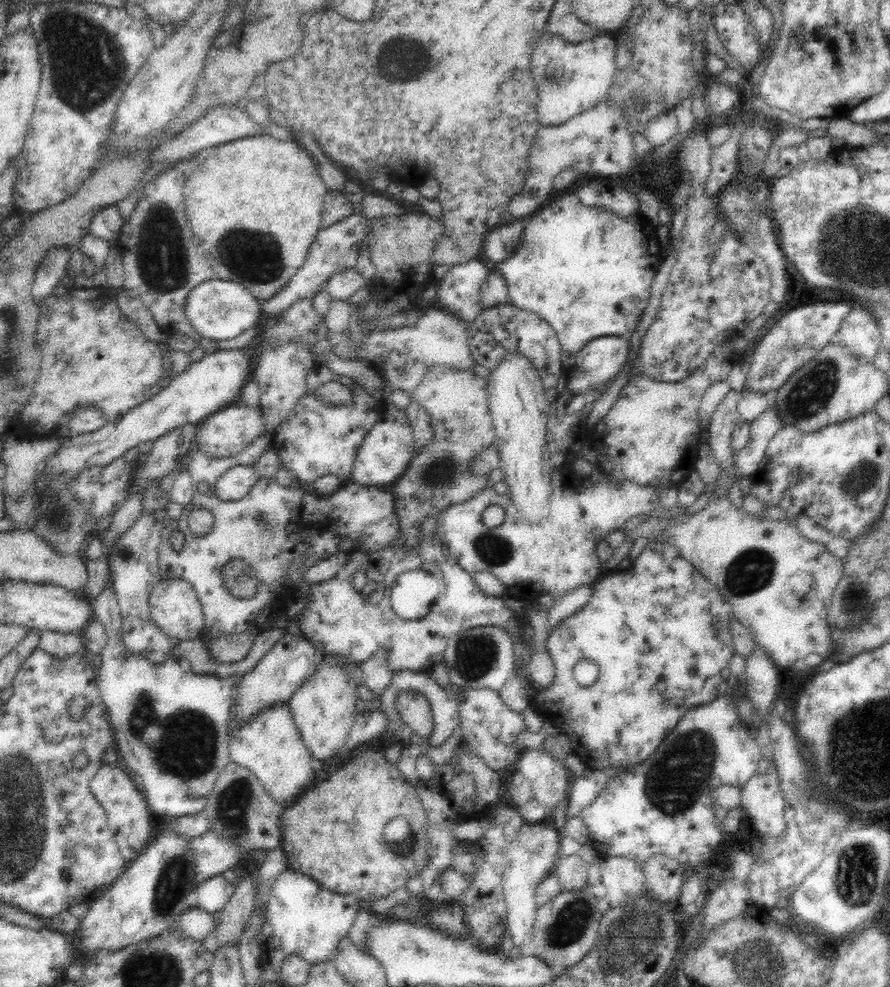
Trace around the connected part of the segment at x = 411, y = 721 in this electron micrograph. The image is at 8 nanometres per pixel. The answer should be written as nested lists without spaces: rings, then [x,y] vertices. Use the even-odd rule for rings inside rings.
[[[404,690],[395,699],[395,712],[404,723],[421,737],[432,732],[434,714],[428,699],[417,690]]]

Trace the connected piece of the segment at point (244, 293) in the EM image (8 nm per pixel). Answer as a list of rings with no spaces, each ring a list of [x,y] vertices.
[[[211,279],[202,282],[188,293],[185,302],[186,320],[193,326],[193,329],[202,337],[209,340],[245,340],[252,329],[258,327],[261,322],[261,301],[244,286],[236,282]]]

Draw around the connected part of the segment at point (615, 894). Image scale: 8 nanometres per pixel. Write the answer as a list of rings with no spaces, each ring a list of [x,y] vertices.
[[[602,857],[594,871],[601,874],[606,898],[612,908],[624,904],[626,900],[634,900],[646,890],[643,870],[628,858]]]

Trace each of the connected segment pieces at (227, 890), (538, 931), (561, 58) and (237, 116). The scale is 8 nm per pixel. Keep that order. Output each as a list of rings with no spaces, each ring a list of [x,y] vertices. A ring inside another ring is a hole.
[[[221,875],[203,880],[195,888],[198,906],[206,912],[216,913],[222,910],[235,891],[236,882],[226,881]]]
[[[588,888],[562,891],[552,900],[537,907],[533,924],[530,953],[556,970],[578,965],[598,940],[599,924],[604,911],[598,909],[598,900]]]
[[[548,32],[540,38],[532,54],[532,78],[538,92],[538,118],[541,125],[564,124],[569,118],[597,106],[608,96],[608,88],[616,74],[614,50],[619,43],[615,36],[611,37],[607,33],[574,44]]]
[[[240,104],[230,106],[215,106],[209,108],[206,113],[198,117],[193,123],[187,124],[178,132],[172,140],[161,142],[162,146],[156,147],[149,156],[152,166],[159,169],[162,162],[188,159],[190,156],[196,156],[199,152],[204,152],[212,147],[216,147],[238,138],[263,135],[262,125],[254,123],[248,116],[248,113]]]

